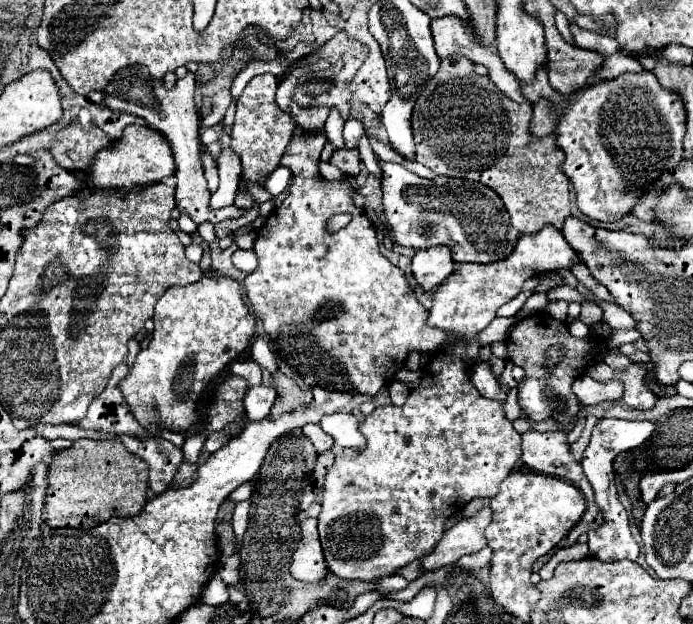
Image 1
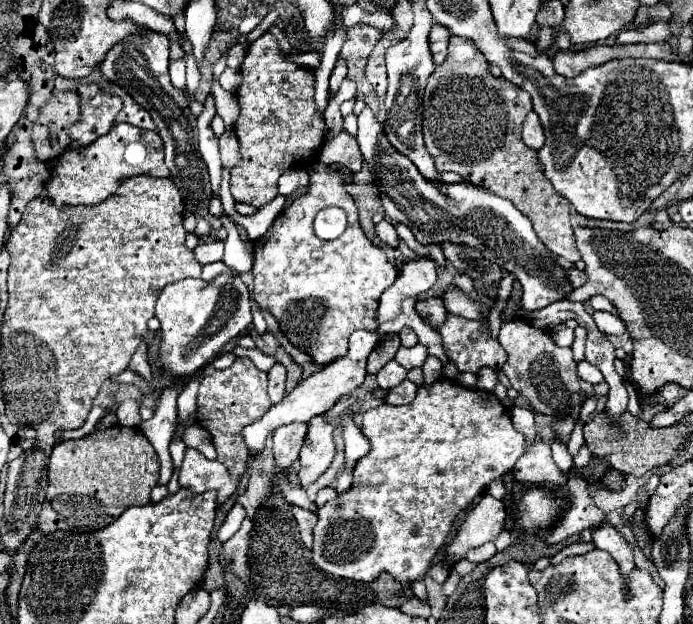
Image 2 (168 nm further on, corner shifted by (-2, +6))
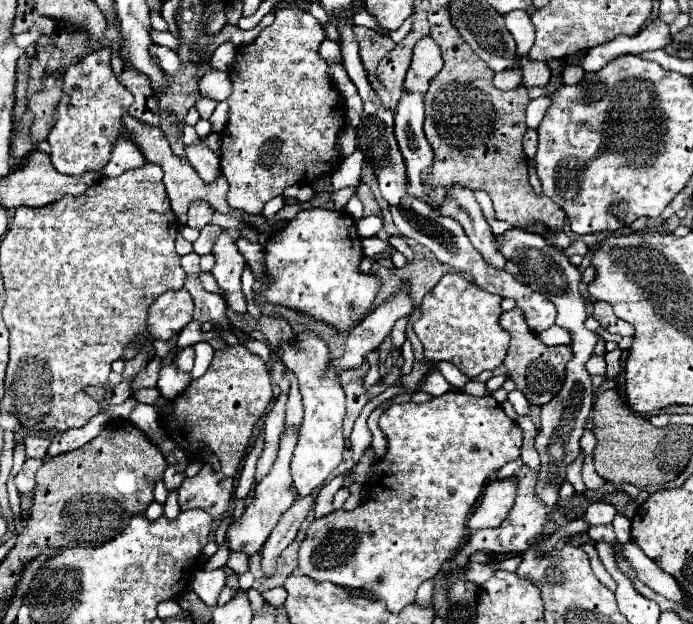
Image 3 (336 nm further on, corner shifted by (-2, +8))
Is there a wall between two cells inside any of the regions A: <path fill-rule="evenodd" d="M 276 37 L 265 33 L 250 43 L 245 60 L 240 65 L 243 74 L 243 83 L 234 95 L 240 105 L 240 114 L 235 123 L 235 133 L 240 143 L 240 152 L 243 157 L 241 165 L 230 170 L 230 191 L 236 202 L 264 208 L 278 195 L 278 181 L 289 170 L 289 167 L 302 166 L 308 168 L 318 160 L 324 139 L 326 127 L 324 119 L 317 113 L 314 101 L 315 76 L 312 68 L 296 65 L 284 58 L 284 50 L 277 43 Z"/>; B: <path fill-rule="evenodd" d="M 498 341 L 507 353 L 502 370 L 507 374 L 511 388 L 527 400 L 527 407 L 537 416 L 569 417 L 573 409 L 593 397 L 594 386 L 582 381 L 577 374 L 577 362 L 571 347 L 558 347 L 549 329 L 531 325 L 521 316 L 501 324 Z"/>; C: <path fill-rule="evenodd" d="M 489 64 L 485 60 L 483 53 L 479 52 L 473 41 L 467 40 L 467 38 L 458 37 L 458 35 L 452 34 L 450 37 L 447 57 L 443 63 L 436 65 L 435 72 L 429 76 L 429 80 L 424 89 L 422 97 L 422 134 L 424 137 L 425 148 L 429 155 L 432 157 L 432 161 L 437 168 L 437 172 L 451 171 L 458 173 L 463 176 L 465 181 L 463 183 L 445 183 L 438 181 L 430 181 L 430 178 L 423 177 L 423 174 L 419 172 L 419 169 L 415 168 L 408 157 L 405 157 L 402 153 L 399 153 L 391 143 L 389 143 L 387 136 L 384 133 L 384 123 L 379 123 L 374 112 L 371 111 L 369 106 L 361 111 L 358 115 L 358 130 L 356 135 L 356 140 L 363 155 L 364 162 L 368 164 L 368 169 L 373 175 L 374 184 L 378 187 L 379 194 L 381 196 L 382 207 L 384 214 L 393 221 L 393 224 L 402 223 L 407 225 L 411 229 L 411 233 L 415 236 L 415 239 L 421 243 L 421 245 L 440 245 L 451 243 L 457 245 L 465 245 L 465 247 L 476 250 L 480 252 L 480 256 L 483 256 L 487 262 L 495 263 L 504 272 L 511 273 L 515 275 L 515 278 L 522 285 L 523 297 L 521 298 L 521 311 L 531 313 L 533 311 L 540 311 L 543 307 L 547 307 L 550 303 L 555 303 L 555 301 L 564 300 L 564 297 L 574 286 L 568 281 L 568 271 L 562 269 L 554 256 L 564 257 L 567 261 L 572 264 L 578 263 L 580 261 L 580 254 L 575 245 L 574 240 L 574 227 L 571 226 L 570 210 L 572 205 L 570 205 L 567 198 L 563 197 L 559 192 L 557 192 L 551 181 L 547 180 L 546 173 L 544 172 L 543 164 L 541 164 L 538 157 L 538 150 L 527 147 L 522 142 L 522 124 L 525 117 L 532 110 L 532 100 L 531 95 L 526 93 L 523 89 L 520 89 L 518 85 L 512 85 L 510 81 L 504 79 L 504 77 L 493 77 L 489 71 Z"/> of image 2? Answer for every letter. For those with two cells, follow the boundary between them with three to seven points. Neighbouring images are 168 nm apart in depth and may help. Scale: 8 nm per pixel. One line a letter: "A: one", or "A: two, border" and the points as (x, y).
A: one
B: one
C: two, border (465, 180), (485, 186), (502, 198), (508, 199), (529, 219), (538, 238), (554, 255)

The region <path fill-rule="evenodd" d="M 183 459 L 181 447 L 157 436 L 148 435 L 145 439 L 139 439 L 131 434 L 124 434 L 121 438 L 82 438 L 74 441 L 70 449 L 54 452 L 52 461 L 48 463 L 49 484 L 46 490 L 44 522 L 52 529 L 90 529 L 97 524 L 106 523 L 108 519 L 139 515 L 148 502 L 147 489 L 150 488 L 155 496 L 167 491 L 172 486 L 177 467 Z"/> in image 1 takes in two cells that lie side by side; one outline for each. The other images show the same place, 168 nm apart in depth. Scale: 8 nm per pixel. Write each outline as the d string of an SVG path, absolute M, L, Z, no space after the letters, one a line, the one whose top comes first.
M124 434L120 440L130 453L141 457L149 466L149 487L155 496L161 495L172 486L177 467L184 459L181 447L149 435L145 439L139 439L131 434Z
M82 438L74 441L70 449L54 452L48 468L49 484L46 490L44 522L52 529L90 529L97 524L106 523L108 519L139 515L148 502L149 466L141 457L130 453L120 438L104 440Z

